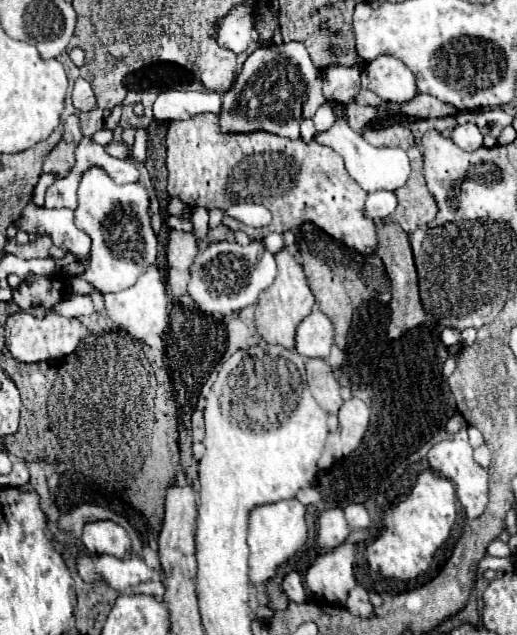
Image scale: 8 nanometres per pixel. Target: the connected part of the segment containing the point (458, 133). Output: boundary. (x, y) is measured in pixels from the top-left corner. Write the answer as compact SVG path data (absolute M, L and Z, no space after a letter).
M465 123L453 129L451 139L463 149L463 151L475 151L483 145L483 135L475 123Z

